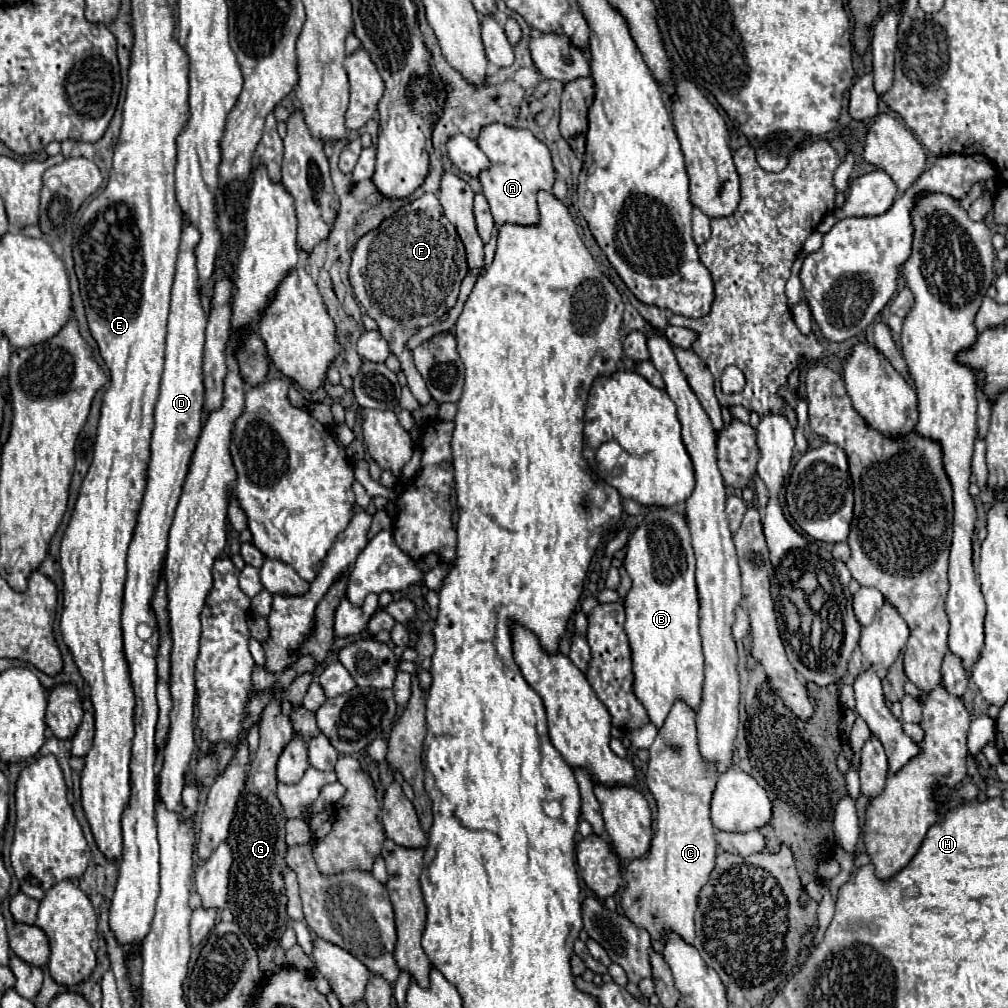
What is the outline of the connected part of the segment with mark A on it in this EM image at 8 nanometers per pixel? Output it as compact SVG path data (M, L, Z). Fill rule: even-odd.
M502 123L482 127L478 135L478 147L490 159L490 169L480 173L478 179L482 183L482 191L488 199L496 225L538 225L540 217L536 195L540 191L552 191L556 179L548 147L540 143L528 129L514 129Z

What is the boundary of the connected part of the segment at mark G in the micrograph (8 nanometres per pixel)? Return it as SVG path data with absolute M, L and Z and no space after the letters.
M300 675L292 681L292 685L284 691L276 691L274 699L266 705L262 719L260 719L260 749L254 753L248 779L244 785L244 791L238 797L236 815L232 819L228 845L234 855L234 865L230 869L230 897L232 903L228 905L234 911L234 921L240 925L240 929L246 933L250 943L254 945L260 969L268 977L274 971L286 967L284 949L280 947L280 937L288 925L286 917L286 895L282 891L284 887L284 871L286 863L282 857L282 851L286 851L284 843L284 811L280 801L276 799L276 763L286 747L286 743L292 741L292 725L290 719L280 713L280 701L290 699L296 707L302 705L304 693L308 691L308 685L312 683L312 675Z

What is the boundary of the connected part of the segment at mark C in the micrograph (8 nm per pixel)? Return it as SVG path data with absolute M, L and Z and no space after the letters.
M678 701L664 723L664 727L658 731L656 741L652 743L650 751L650 763L646 773L648 789L652 791L656 805L658 805L658 819L656 819L656 833L652 837L652 847L648 851L646 859L636 859L626 865L624 871L624 887L622 887L622 911L624 915L634 921L640 929L646 929L652 939L652 949L662 955L662 933L678 933L688 945L694 945L694 913L698 905L698 893L702 885L706 885L714 861L716 861L716 847L714 841L714 825L710 821L710 801L714 793L714 785L718 781L718 775L714 769L708 769L702 763L702 757L698 753L698 741L696 741L696 717L690 711L690 707L682 701Z

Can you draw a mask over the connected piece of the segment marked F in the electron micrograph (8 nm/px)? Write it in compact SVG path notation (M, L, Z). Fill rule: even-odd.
M424 193L416 201L400 207L382 221L380 229L362 235L354 247L348 273L354 295L390 343L390 351L398 357L408 377L408 387L420 405L430 403L430 393L422 375L414 369L412 351L406 343L418 329L442 319L454 307L466 273L466 253L462 249L458 253L458 233L444 217L434 193Z

